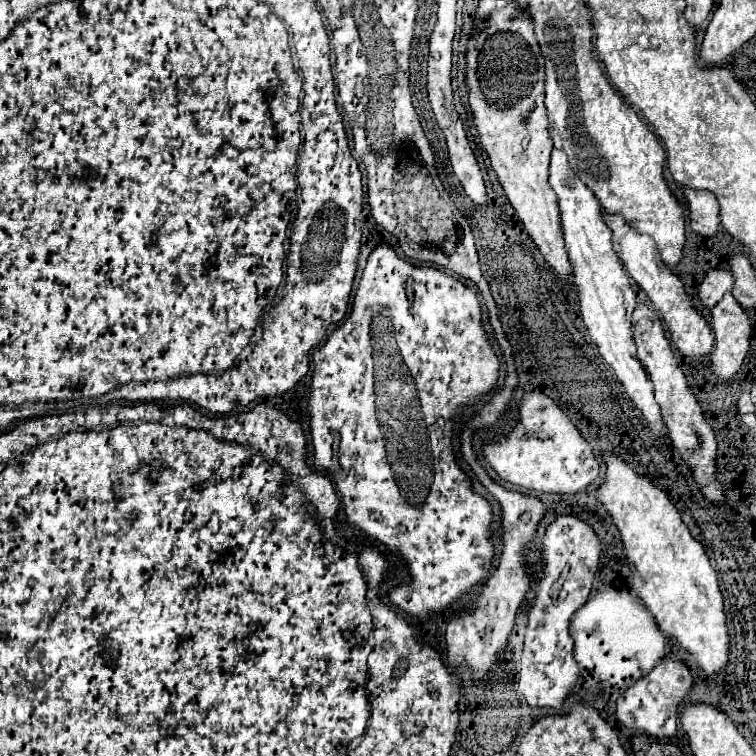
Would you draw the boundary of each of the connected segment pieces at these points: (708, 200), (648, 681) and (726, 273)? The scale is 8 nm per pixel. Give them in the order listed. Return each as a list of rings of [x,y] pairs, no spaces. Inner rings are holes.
[[[682,188],[684,198],[688,202],[688,216],[690,216],[690,228],[696,234],[712,236],[720,224],[720,206],[716,198],[710,192],[704,190],[692,190]]]
[[[664,658],[650,674],[634,682],[620,698],[618,698],[618,720],[636,732],[648,734],[652,738],[670,738],[676,734],[678,726],[678,704],[686,698],[692,688],[692,674],[682,662],[672,662]]]
[[[712,270],[706,274],[704,282],[698,288],[698,298],[702,302],[704,308],[714,308],[722,296],[732,290],[734,286],[734,278],[730,274],[730,270]]]

